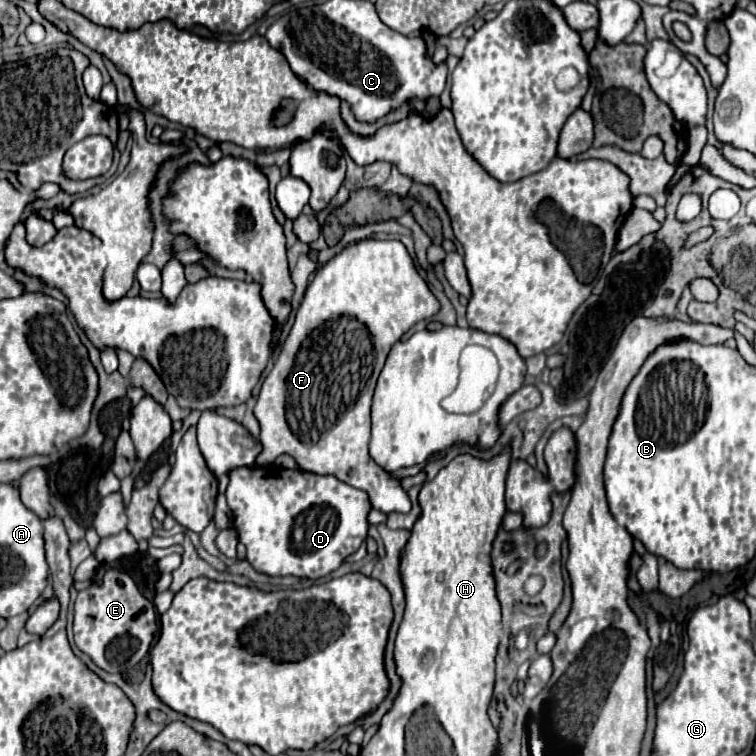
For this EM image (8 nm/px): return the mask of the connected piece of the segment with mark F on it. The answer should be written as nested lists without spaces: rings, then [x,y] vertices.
[[[396,239],[358,241],[320,267],[254,407],[262,429],[262,453],[256,463],[270,465],[278,455],[288,453],[302,471],[334,475],[366,491],[372,507],[382,513],[410,513],[406,491],[368,455],[370,403],[390,347],[414,323],[432,317],[438,309],[438,299]]]

